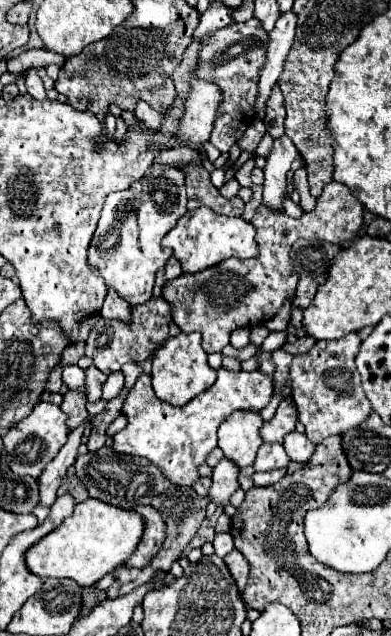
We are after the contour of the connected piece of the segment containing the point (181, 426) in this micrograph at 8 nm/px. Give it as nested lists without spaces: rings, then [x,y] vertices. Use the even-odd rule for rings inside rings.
[[[218,369],[218,379],[210,389],[206,389],[182,407],[170,407],[154,395],[150,375],[142,373],[122,405],[122,415],[126,415],[128,425],[112,437],[112,449],[132,457],[146,457],[148,461],[158,465],[174,485],[194,485],[198,481],[198,465],[204,463],[206,455],[216,447],[218,425],[232,411],[260,411],[270,403],[272,393],[272,379],[262,371],[234,373]]]

